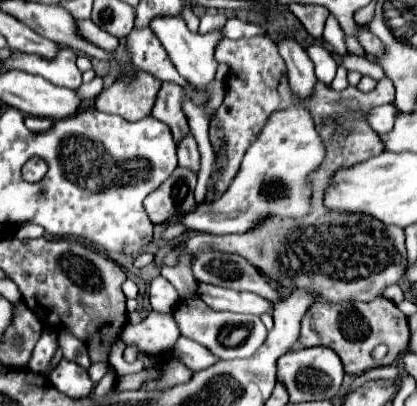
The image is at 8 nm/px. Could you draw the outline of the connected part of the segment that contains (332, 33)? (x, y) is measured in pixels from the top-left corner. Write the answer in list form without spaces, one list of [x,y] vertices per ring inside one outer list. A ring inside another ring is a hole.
[[[328,16],[328,20],[326,20],[324,40],[334,48],[334,54],[338,54],[338,56],[348,54],[348,52],[346,52],[346,46],[344,46],[344,32],[342,32],[342,28],[338,26],[338,22],[336,22],[334,16]]]

